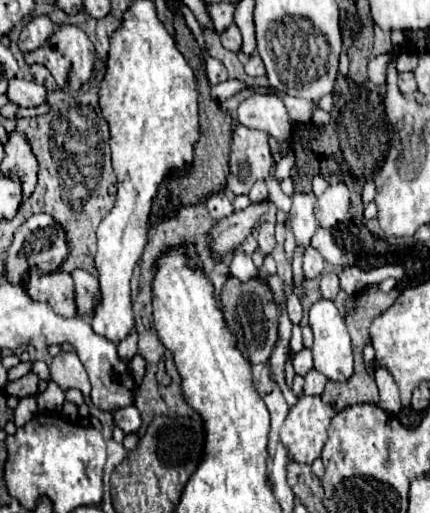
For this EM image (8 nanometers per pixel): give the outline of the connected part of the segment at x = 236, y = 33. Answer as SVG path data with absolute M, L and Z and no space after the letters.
M232 23L232 25L220 35L220 41L222 41L222 45L224 45L228 51L240 51L240 45L242 45L240 29Z

